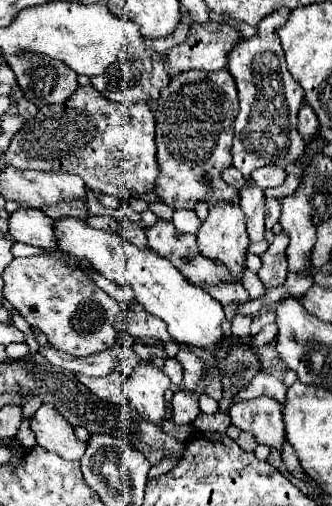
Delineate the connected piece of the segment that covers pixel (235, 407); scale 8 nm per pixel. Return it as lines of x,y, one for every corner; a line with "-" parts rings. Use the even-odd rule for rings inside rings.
258,396
252,400
234,402
230,408
230,418
240,430
252,432
260,444
280,450
284,442
284,422
282,406
276,398

